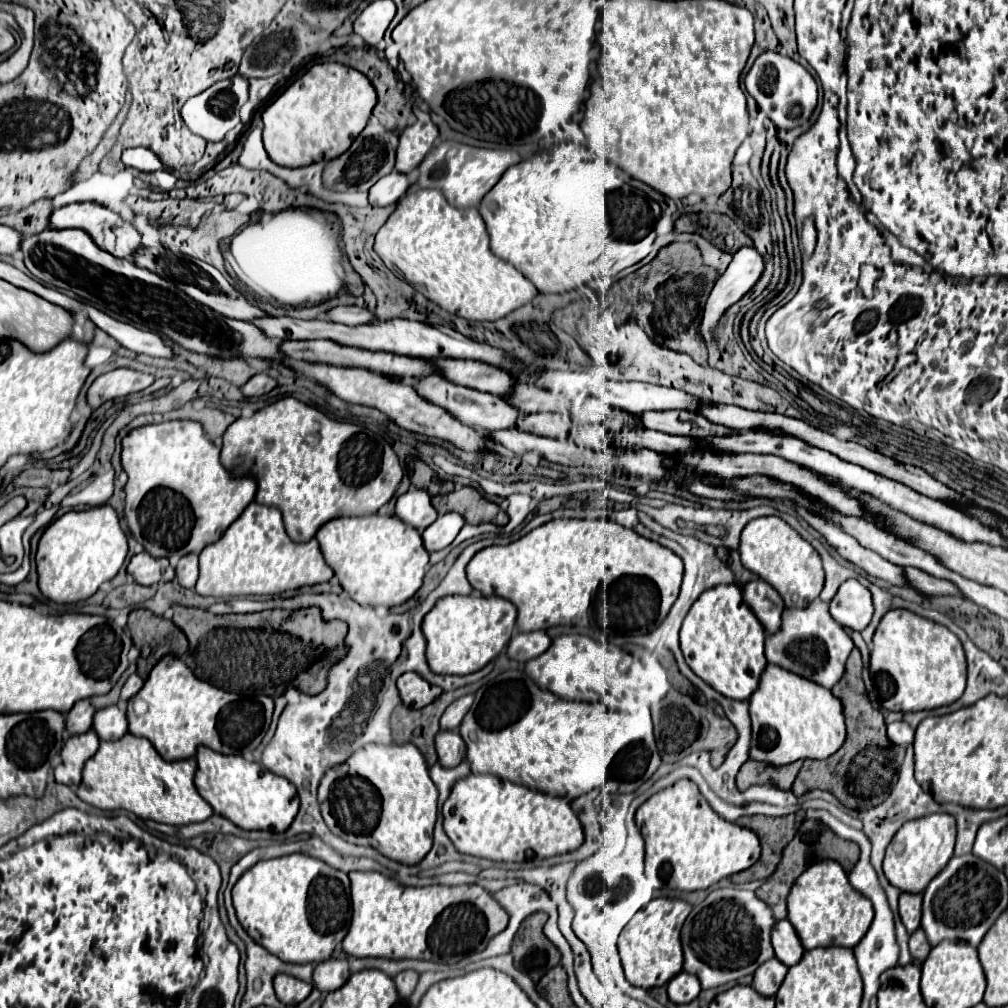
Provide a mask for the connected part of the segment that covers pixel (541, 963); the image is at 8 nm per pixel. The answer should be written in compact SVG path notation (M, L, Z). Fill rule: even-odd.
M544 912L528 916L512 944L516 968L528 972L534 982L538 982L550 968L560 964L560 950L542 932L546 920L548 914Z

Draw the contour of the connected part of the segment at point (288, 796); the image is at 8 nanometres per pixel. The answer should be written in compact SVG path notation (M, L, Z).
M198 746L196 762L196 788L216 814L232 820L244 830L286 832L290 828L300 810L300 798L290 780L262 768L256 762L248 762L242 756L224 756L206 746Z

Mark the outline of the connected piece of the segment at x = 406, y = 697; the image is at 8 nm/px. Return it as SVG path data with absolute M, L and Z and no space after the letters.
M416 672L402 674L398 678L398 690L400 690L402 702L406 706L410 706L410 708L416 708L416 710L428 706L430 702L434 702L442 694L442 688L440 686L434 686L434 684L426 682Z

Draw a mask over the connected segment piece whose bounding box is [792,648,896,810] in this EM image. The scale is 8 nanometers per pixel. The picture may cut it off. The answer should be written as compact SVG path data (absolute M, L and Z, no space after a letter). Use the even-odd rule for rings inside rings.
M858 648L852 650L846 674L842 680L832 688L832 694L842 700L844 704L844 716L846 716L846 744L832 756L832 760L804 760L804 766L792 786L792 792L796 796L802 796L814 788L830 790L844 806L854 810L866 810L886 800L890 794L894 776L896 776L896 756L894 746L890 744L890 738L886 734L886 722L880 710L872 708L870 698L866 694L864 682L862 682L862 654ZM830 764L834 764L834 770L830 772Z

